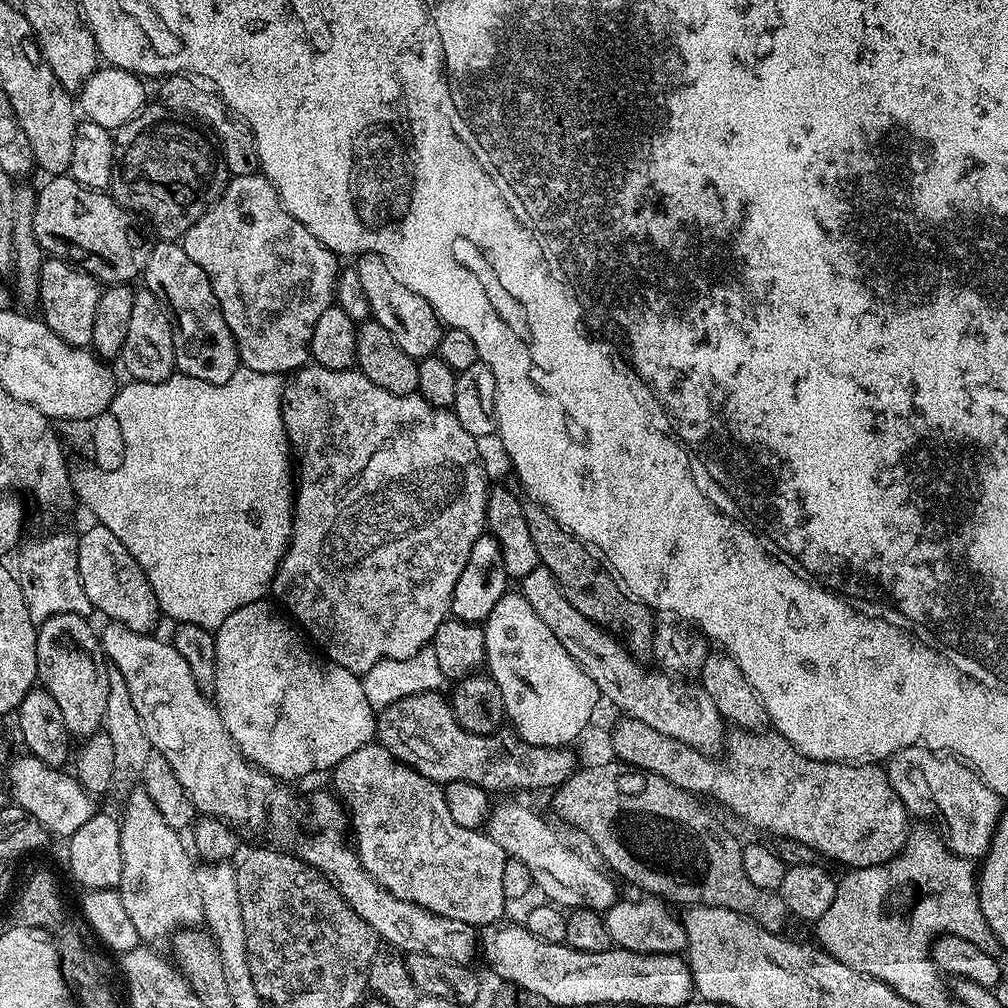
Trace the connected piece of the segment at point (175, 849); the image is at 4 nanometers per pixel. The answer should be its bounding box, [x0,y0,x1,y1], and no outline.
[118,786,204,942]

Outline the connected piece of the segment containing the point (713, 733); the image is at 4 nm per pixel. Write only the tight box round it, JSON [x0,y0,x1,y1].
[519,566,726,754]

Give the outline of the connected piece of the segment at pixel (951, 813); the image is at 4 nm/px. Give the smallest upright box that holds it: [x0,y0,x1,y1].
[918,755,1002,862]

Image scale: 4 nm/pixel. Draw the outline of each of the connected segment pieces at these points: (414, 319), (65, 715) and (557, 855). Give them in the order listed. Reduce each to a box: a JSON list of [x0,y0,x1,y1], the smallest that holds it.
[[354,252,445,362],[36,614,109,738],[486,804,618,914]]

